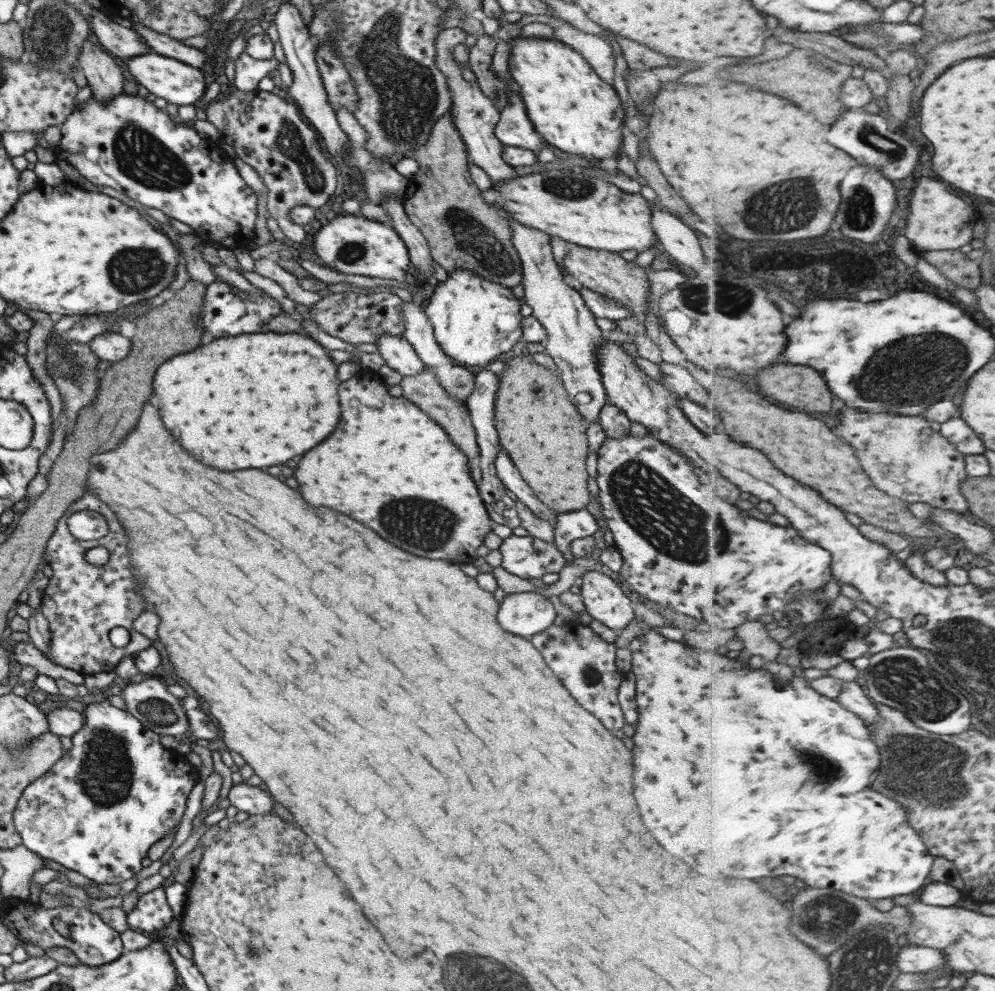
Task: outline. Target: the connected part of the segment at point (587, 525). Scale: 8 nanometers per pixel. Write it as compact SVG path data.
M582 509L570 513L560 513L557 516L555 528L555 546L566 555L566 561L572 563L575 557L570 545L574 540L593 536L598 531L597 518L588 510Z

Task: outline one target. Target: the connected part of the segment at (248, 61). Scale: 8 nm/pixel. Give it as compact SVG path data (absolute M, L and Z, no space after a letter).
M242 53L236 60L235 87L243 92L249 92L257 88L258 82L268 77L269 72L276 70L279 62L271 57L268 60L255 60L246 53Z

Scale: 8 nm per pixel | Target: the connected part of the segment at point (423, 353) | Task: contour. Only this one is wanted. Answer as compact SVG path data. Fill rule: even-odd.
M402 300L401 308L403 308L402 319L404 319L403 337L412 344L418 356L420 356L422 362L424 362L424 365L428 366L432 372L436 372L436 376L438 376L440 384L444 386L444 390L448 392L448 396L452 396L452 398L456 398L458 402L466 404L466 400L470 397L470 394L472 394L472 390L474 390L475 373L458 365L455 359L449 357L440 348L433 333L433 326L430 324L422 306L414 303L414 300Z

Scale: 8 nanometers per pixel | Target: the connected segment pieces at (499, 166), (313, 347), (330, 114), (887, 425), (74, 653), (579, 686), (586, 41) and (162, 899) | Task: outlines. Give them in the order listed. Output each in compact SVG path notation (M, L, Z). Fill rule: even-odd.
M459 27L441 31L435 39L435 64L437 70L445 77L448 88L450 88L451 108L449 112L452 114L452 122L454 122L458 134L464 140L469 162L481 167L494 184L496 182L502 184L502 182L517 178L518 172L502 158L503 144L494 134L494 128L500 119L500 111L493 106L491 100L484 96L477 82L472 83L462 77L461 70L454 61L454 50L457 47L464 47L466 37L466 32Z
M240 334L240 336L228 336L214 340L206 346L200 346L198 350L190 354L180 354L173 356L158 367L158 372L154 376L154 396L158 398L158 410L164 426L168 432L180 442L180 446L192 454L194 458L200 458L206 466L220 468L220 470L246 470L246 468L268 468L282 464L294 456L300 456L320 444L338 424L340 420L340 402L338 402L338 378L336 378L336 364L332 358L328 358L328 352L322 348L322 345L312 337L306 338L302 334Z
M287 1L280 4L280 9L276 11L273 22L275 22L278 28L280 43L282 43L282 49L284 49L284 54L286 55L287 66L293 75L293 82L289 87L288 93L296 102L300 113L316 130L319 138L324 140L328 152L337 161L344 161L344 157L348 155L346 151L350 147L350 139L340 128L336 113L332 111L329 104L327 93L324 90L324 82L322 82L315 62L315 46L310 42L313 36L310 34L309 28L304 24L298 9Z
M856 408L847 411L846 434L844 440L852 442L860 450L860 458L874 482L881 489L890 493L892 496L902 500L913 502L925 502L934 509L947 509L958 513L966 514L971 510L971 506L963 491L963 482L969 476L967 467L967 454L958 449L958 445L944 436L942 431L932 428L931 419L920 412L914 414L898 414L891 412L874 413L868 411L858 412Z
M85 491L82 498L79 501L74 502L69 507L69 510L64 516L64 520L60 522L57 527L56 533L50 538L47 543L47 548L42 554L42 561L45 564L50 565L50 568L54 571L53 580L50 581L48 587L44 590L42 595L41 610L48 618L49 629L51 630L51 653L49 653L49 660L52 663L68 668L70 670L76 670L80 674L94 674L97 672L112 672L116 666L120 663L125 656L133 656L138 652L142 652L150 646L154 646L152 639L141 635L136 629L134 629L134 621L140 616L146 607L144 604L144 598L141 594L138 594L134 567L132 567L132 558L130 552L128 552L128 536L126 536L126 530L122 528L120 520L116 518L116 514L104 504L98 500L96 493L92 491ZM84 510L90 510L98 512L106 520L109 530L103 538L98 540L86 540L78 541L72 533L69 532L69 528L65 520L71 514L75 512L81 512ZM97 547L103 547L107 550L109 560L104 565L92 565L86 561L86 554L92 549ZM116 626L122 626L126 628L130 633L130 643L124 648L116 648L110 642L109 632Z
M578 620L548 626L543 633L535 634L529 640L542 653L548 668L556 674L582 708L594 714L608 730L620 730L625 725L618 702L618 687L625 674L616 666L614 643L608 644L588 624L582 624Z
M527 14L521 18L522 26L530 22L549 24L554 30L554 38L570 47L590 64L600 79L614 84L615 56L612 46L600 36L584 33L574 28L569 22L546 14Z
M165 885L142 895L136 907L127 914L129 928L140 928L154 935L173 920L173 910L167 901Z

